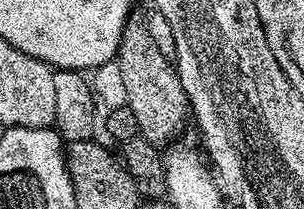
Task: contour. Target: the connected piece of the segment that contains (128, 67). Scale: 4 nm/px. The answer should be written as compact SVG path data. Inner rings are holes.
M131 17L126 20L116 61L124 76L126 101L136 115L141 138L162 145L165 139L172 138L185 125L186 119L188 123L192 108L184 93L184 85L180 85L177 67L170 57L160 53L145 18Z

